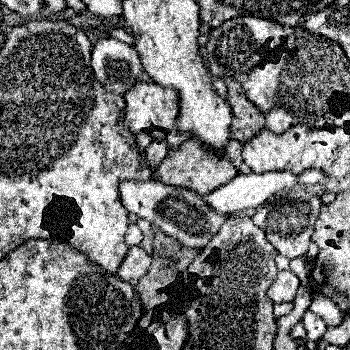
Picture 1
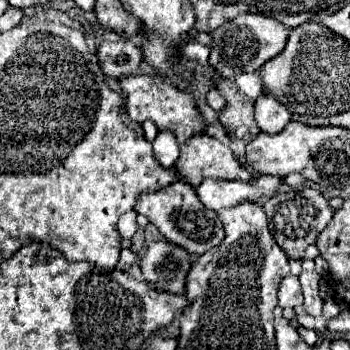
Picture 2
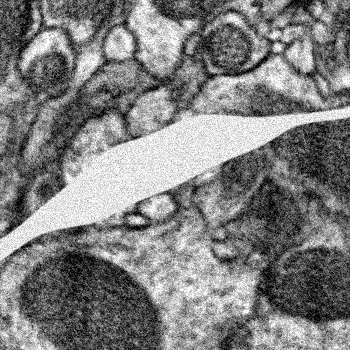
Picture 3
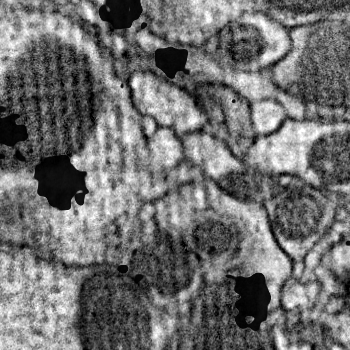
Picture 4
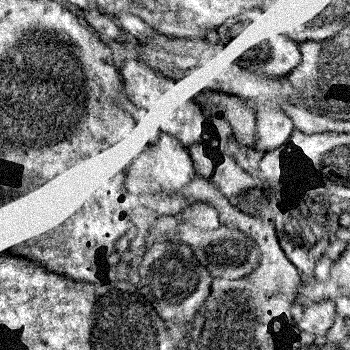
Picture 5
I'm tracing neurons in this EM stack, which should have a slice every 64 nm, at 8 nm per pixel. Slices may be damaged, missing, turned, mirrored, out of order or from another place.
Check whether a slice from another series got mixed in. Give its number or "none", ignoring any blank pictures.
none

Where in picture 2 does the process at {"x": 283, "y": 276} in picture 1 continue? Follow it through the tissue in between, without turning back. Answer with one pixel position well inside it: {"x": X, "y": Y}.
{"x": 290, "y": 291}

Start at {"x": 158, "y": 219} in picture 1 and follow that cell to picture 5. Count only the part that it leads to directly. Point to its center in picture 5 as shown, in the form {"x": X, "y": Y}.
{"x": 232, "y": 256}

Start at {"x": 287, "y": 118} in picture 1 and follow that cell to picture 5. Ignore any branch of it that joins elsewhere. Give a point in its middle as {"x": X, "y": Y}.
{"x": 274, "y": 126}

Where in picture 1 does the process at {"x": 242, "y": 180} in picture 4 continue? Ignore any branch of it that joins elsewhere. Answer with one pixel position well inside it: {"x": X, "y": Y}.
{"x": 197, "y": 167}

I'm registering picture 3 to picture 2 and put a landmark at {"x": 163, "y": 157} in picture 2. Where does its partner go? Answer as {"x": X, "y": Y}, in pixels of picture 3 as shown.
{"x": 166, "y": 210}

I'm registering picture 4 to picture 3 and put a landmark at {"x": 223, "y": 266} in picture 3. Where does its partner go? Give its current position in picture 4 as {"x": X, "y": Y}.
{"x": 110, "y": 226}

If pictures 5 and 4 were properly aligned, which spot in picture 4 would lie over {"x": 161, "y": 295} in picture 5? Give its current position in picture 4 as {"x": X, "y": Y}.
{"x": 152, "y": 281}

